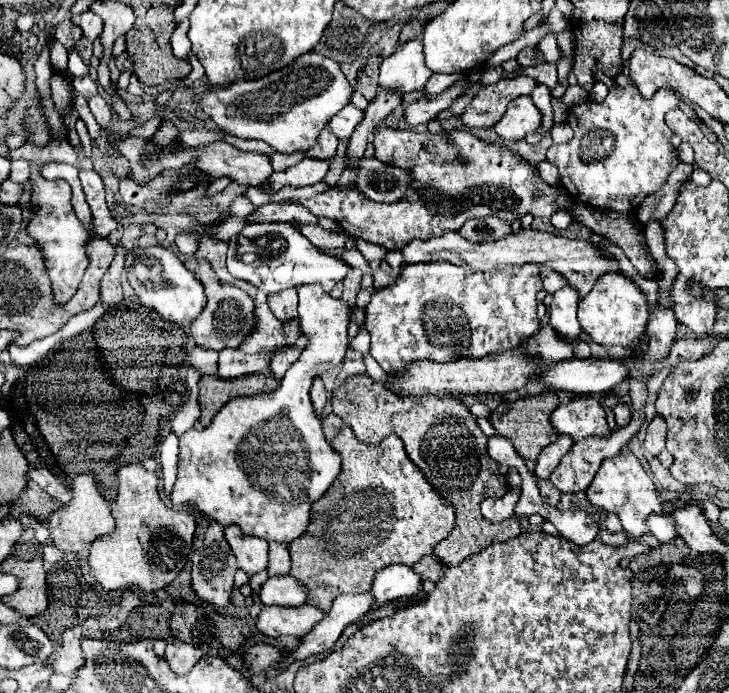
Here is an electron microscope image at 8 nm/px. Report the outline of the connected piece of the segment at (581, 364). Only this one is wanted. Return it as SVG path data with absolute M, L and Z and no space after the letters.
M564 360L558 362L556 368L546 370L540 382L548 388L556 390L570 390L574 394L590 394L602 396L610 394L620 382L630 378L630 368L618 360Z

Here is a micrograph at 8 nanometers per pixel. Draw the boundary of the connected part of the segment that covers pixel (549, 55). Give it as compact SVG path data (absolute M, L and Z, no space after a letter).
M546 34L546 36L542 38L542 42L538 44L538 48L542 50L546 62L550 62L550 64L554 64L554 62L560 58L560 48L558 48L558 44L556 44L556 34Z

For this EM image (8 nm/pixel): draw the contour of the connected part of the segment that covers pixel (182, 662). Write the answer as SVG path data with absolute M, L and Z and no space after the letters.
M170 642L166 646L166 660L176 674L186 674L202 658L202 650L182 642Z

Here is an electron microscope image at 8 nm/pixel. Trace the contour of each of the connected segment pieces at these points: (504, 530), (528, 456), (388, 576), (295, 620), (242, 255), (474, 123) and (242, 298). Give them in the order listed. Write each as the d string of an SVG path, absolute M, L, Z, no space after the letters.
M366 372L356 374L352 378L348 378L338 390L334 390L332 396L332 408L336 416L342 416L342 420L354 430L356 438L360 442L368 442L368 444L378 444L384 436L388 434L398 434L406 446L406 452L410 456L410 460L414 464L418 464L418 468L422 470L422 474L434 484L434 488L438 488L438 492L442 494L442 498L448 504L454 504L456 512L458 512L458 522L452 530L452 534L436 546L434 556L438 556L446 566L456 566L462 560L466 560L468 556L488 548L488 544L492 542L504 542L512 536L520 536L520 522L516 516L500 522L500 524L492 524L486 522L486 518L480 514L480 502L486 498L502 498L508 492L508 482L506 478L498 472L498 464L496 460L490 460L486 446L488 446L488 436L478 428L476 418L470 414L470 410L464 406L462 400L450 396L450 394L424 394L424 396L400 396L396 392L392 392L390 388L374 382Z
M544 392L544 394L534 396L534 398L532 396L524 396L524 398L518 398L516 402L500 404L492 412L490 422L492 422L492 426L496 428L498 434L502 434L504 438L512 440L516 452L524 460L536 460L538 454L542 452L542 448L546 448L548 444L558 440L558 434L556 434L556 430L550 424L550 414L558 408L558 404L560 404L560 398L558 398L556 392Z
M394 564L378 572L370 592L374 592L374 598L378 600L376 606L382 606L400 596L414 596L420 590L422 590L422 576L416 574L410 566Z
M308 604L306 608L266 608L262 606L256 627L259 632L272 638L280 634L304 638L324 618L326 618L324 610L308 606Z
M284 222L250 224L238 236L232 236L228 240L226 266L232 276L248 280L268 294L302 284L320 284L326 292L330 292L334 284L348 276L348 264L344 260L320 254L316 246L312 246L292 224Z
M518 76L514 80L500 80L490 86L482 86L480 92L466 106L466 112L460 116L462 124L468 128L492 128L502 120L506 106L522 96L530 94L536 86L536 80L528 76Z
M190 258L190 260L186 260L186 268L192 274L200 276L200 280L204 282L204 288L206 288L206 296L208 296L204 310L198 314L198 318L190 326L192 342L200 348L212 348L216 352L220 352L224 348L238 348L244 342L244 338L252 334L252 330L256 326L254 300L236 286L230 286L230 284L222 286L222 282L218 280L218 276L214 274L214 270L210 268L210 264L206 260Z

